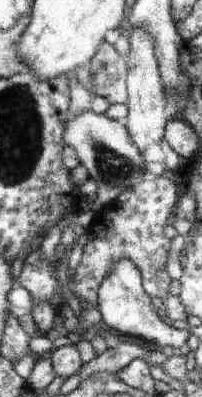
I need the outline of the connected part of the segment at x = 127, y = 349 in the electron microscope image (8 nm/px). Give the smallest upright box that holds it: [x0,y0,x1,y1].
[81,343,169,381]

